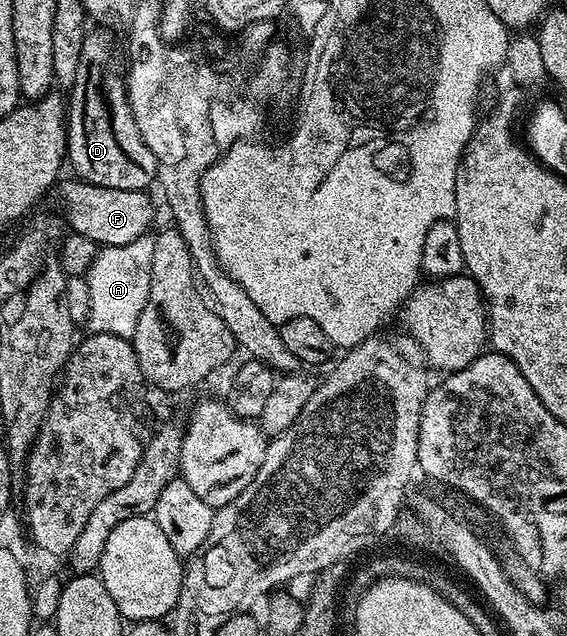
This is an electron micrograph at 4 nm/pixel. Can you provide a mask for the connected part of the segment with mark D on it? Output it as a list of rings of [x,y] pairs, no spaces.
[[[89,31],[82,42],[77,77],[66,102],[66,156],[70,164],[72,160],[73,166],[76,167],[75,175],[79,179],[88,180],[98,186],[139,192],[147,189],[147,184],[152,184],[157,179],[155,156],[142,140],[128,104],[125,77],[112,61],[112,36],[108,32]]]

